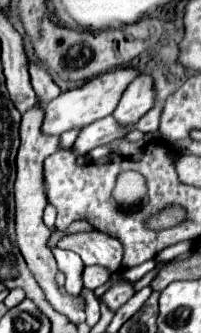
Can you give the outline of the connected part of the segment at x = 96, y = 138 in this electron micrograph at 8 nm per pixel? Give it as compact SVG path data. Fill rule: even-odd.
M106 116L106 118L98 120L98 122L92 122L90 126L82 128L72 148L74 148L74 152L76 152L78 156L86 156L92 148L102 146L102 144L108 144L108 142L120 138L124 132L126 132L126 130L122 130L122 128L114 122L112 116Z

